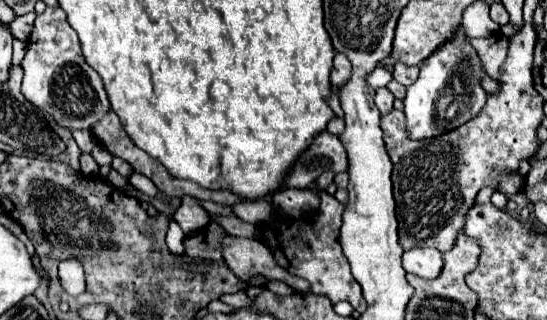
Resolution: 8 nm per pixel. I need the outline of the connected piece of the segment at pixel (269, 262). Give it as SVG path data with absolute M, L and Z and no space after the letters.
M225 236L223 256L227 266L233 270L233 274L237 274L239 280L247 280L247 284L251 282L253 276L261 276L265 278L265 284L271 280L279 280L279 282L287 282L299 292L309 292L309 283L306 280L291 276L287 270L277 266L269 248L253 238Z

